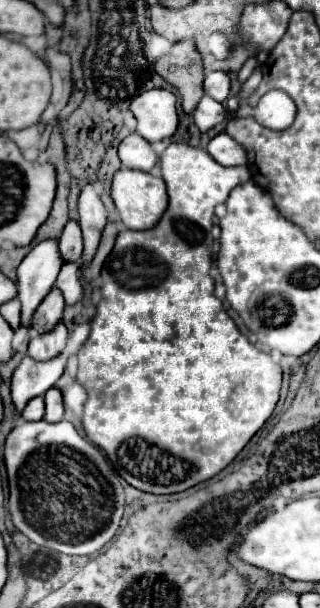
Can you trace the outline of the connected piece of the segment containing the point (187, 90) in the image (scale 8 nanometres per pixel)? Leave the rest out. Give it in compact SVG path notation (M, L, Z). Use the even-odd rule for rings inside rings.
M177 42L167 56L157 60L155 70L171 86L175 86L179 90L179 94L183 96L183 110L187 114L191 114L195 110L195 106L199 104L199 100L203 98L203 64L201 64L201 54L197 52L197 48L191 42Z

